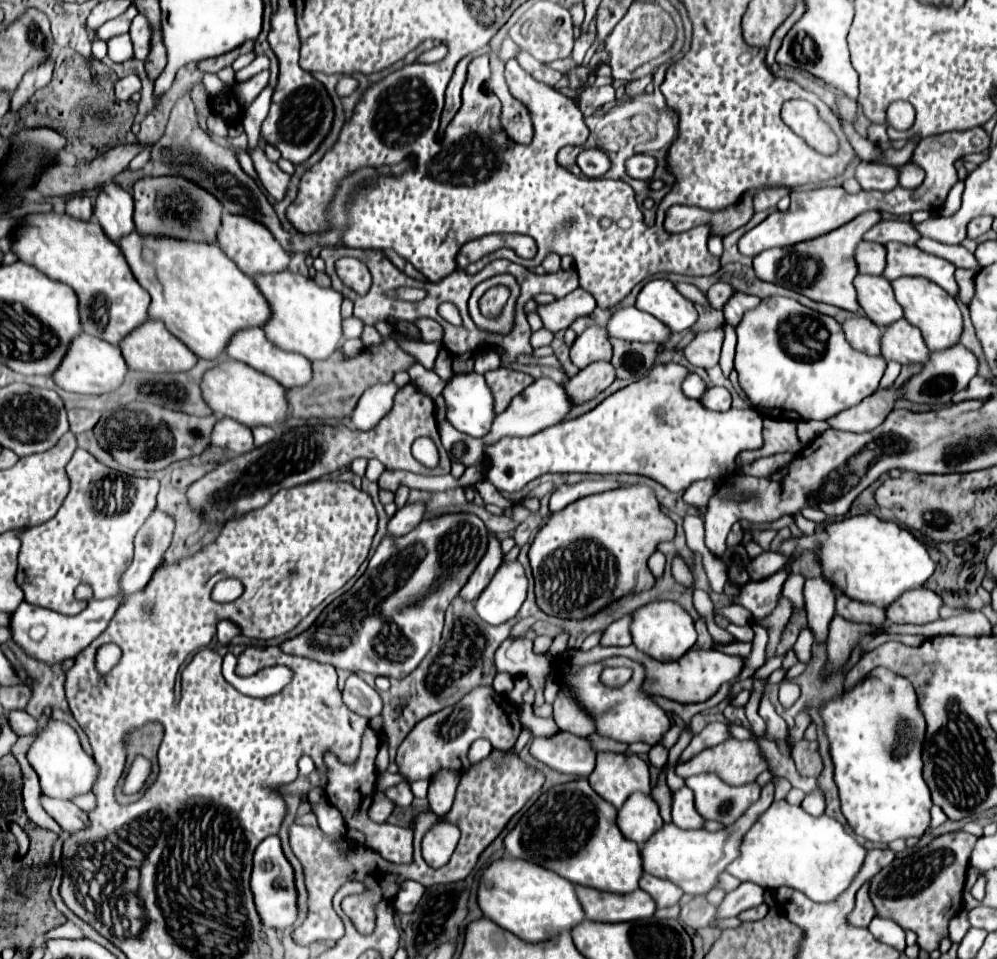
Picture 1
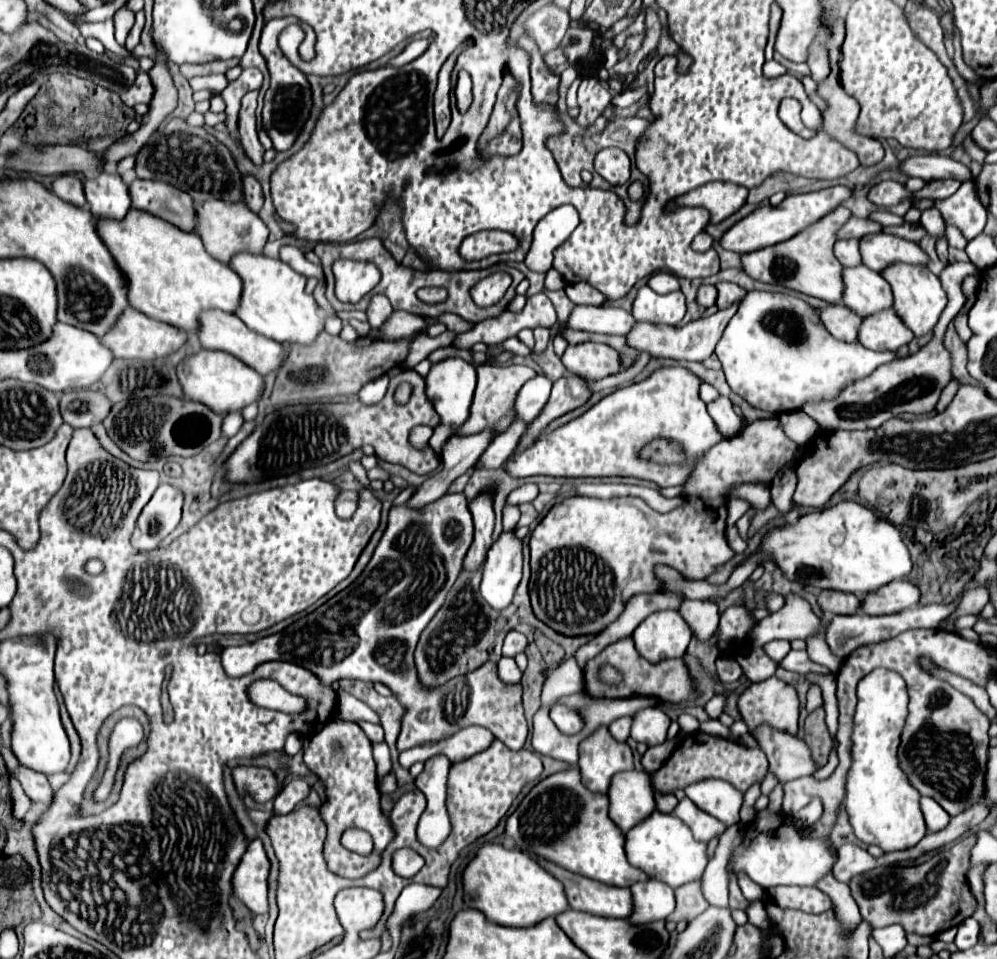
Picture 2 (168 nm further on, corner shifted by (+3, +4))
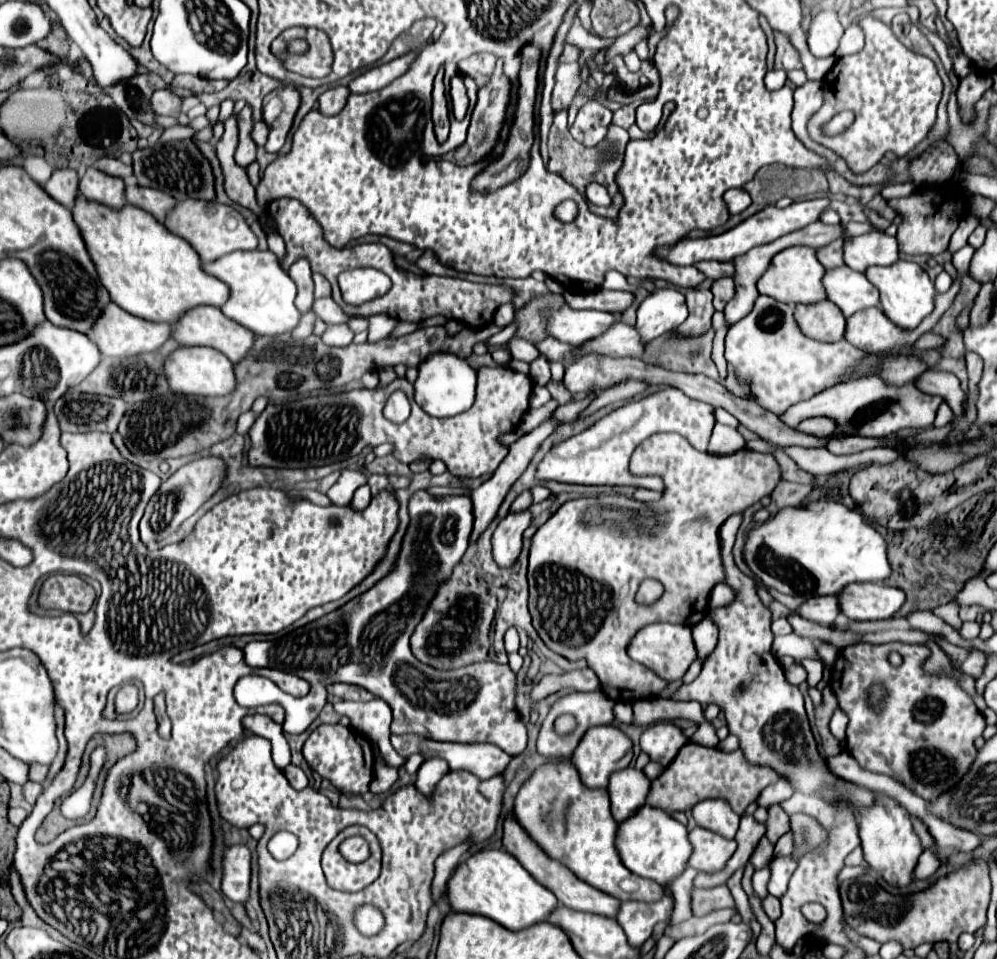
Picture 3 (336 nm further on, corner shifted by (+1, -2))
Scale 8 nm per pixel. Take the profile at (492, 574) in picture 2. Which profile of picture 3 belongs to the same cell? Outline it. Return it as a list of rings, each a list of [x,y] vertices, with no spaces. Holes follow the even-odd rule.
[[[525,509],[521,513],[509,513],[499,521],[493,533],[493,559],[499,567],[511,569],[523,547],[523,531],[531,525],[531,513]]]

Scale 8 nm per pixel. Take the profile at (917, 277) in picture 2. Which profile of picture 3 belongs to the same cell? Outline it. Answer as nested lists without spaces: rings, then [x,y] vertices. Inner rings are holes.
[[[897,261],[889,267],[869,267],[867,279],[879,289],[881,305],[887,317],[901,329],[915,329],[935,309],[935,287],[923,267],[911,261]]]

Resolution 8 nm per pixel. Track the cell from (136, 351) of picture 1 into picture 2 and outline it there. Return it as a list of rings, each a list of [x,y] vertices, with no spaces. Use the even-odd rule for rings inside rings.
[[[127,307],[121,313],[121,317],[115,321],[113,329],[109,329],[109,333],[105,333],[105,337],[101,337],[101,343],[105,347],[109,347],[115,357],[121,357],[121,359],[165,357],[165,355],[171,355],[173,351],[177,351],[185,341],[187,341],[187,333],[183,329],[149,319],[147,315],[143,315],[141,311],[131,309],[131,307]]]

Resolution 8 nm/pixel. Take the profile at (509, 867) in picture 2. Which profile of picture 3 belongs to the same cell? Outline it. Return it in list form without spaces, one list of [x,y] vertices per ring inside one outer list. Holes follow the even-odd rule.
[[[497,849],[477,851],[463,865],[457,865],[447,885],[453,911],[489,917],[509,931],[519,931],[547,921],[559,903],[557,897],[543,887],[513,855]]]

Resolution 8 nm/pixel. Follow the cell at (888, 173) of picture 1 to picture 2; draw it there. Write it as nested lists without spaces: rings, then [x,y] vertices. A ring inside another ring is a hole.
[[[937,153],[909,157],[907,161],[901,163],[901,169],[903,169],[903,173],[907,173],[911,177],[921,177],[925,181],[949,179],[949,177],[955,177],[959,181],[973,181],[969,167],[965,167],[963,163],[953,161],[949,157],[941,157]]]

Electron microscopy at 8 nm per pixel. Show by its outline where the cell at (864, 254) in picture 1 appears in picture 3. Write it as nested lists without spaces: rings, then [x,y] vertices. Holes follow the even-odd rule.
[[[837,239],[821,249],[817,249],[817,257],[825,269],[837,269],[843,267],[843,239]]]

